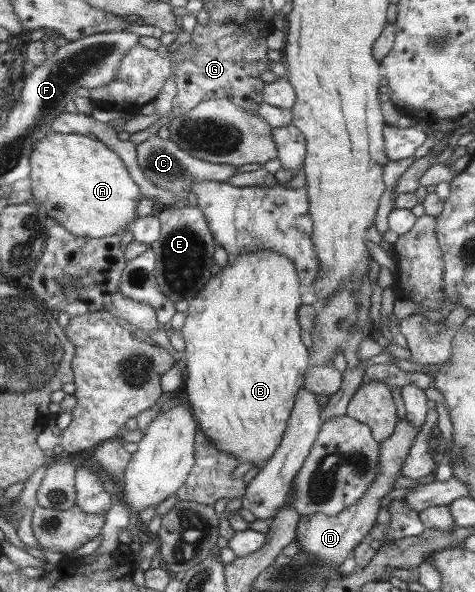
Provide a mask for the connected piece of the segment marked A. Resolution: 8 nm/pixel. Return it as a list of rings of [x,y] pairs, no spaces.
[[[53,132],[38,139],[30,155],[30,196],[34,204],[45,208],[46,215],[76,238],[104,239],[121,234],[136,219],[136,206],[142,197],[123,160],[107,144],[82,134]]]

